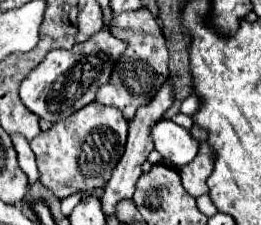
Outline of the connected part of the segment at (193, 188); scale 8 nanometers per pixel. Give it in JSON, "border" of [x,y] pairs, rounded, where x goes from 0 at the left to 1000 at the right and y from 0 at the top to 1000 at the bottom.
{"border":[[[793,627],[770,636],[770,671],[755,680],[755,707],[739,707],[739,724],[716,724],[709,742],[678,751],[701,804],[709,849],[724,849],[732,876],[762,876],[778,858],[793,858],[793,787],[816,760],[816,671],[808,644]]]}

